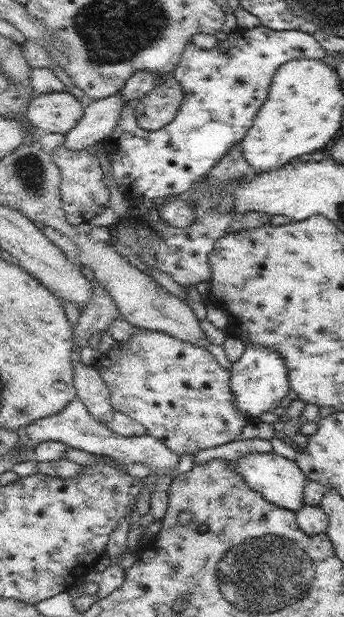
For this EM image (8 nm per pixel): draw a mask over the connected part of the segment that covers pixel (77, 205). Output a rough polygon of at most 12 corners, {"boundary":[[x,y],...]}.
{"boundary":[[60,145],[68,219],[90,223],[110,205],[97,156]]}

